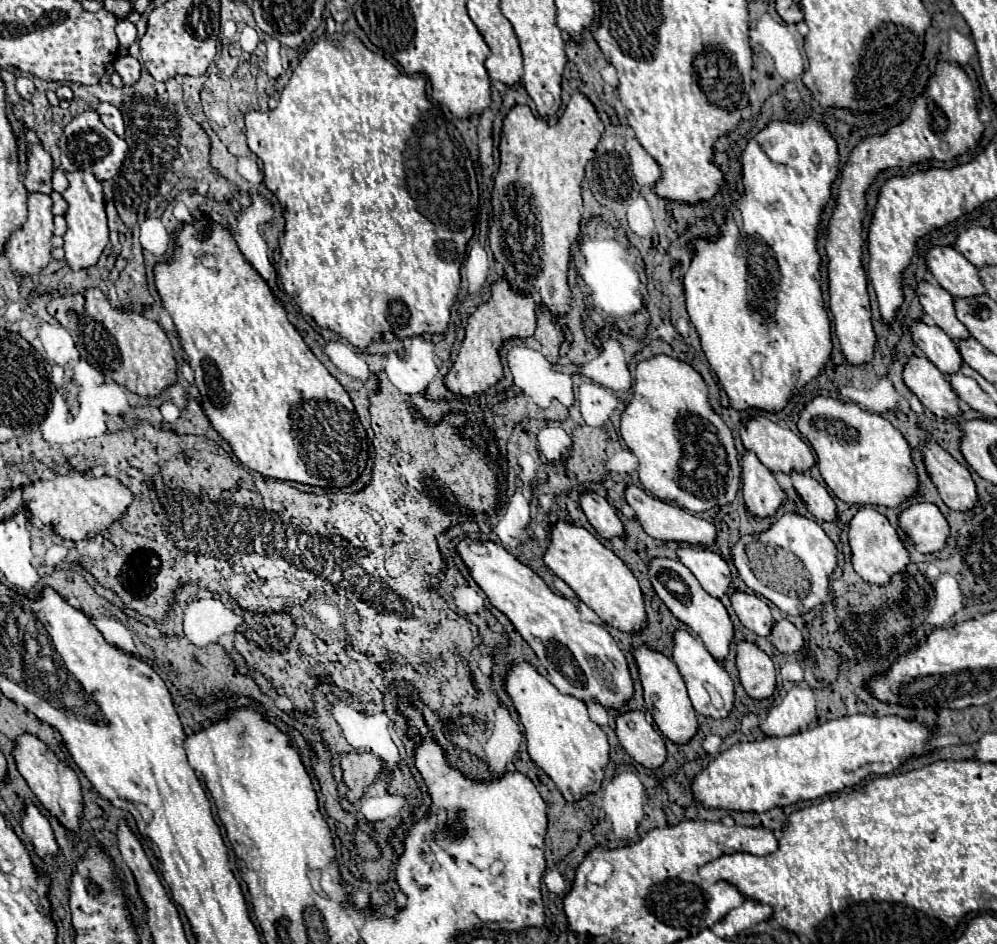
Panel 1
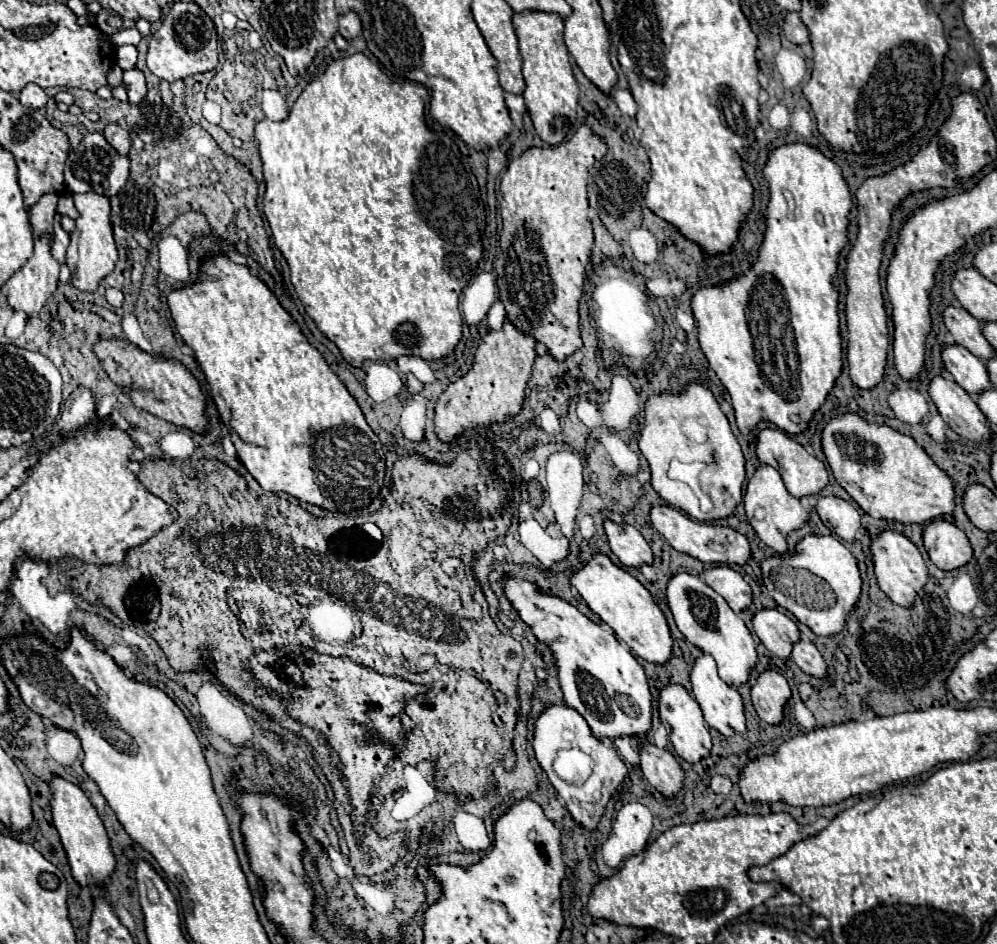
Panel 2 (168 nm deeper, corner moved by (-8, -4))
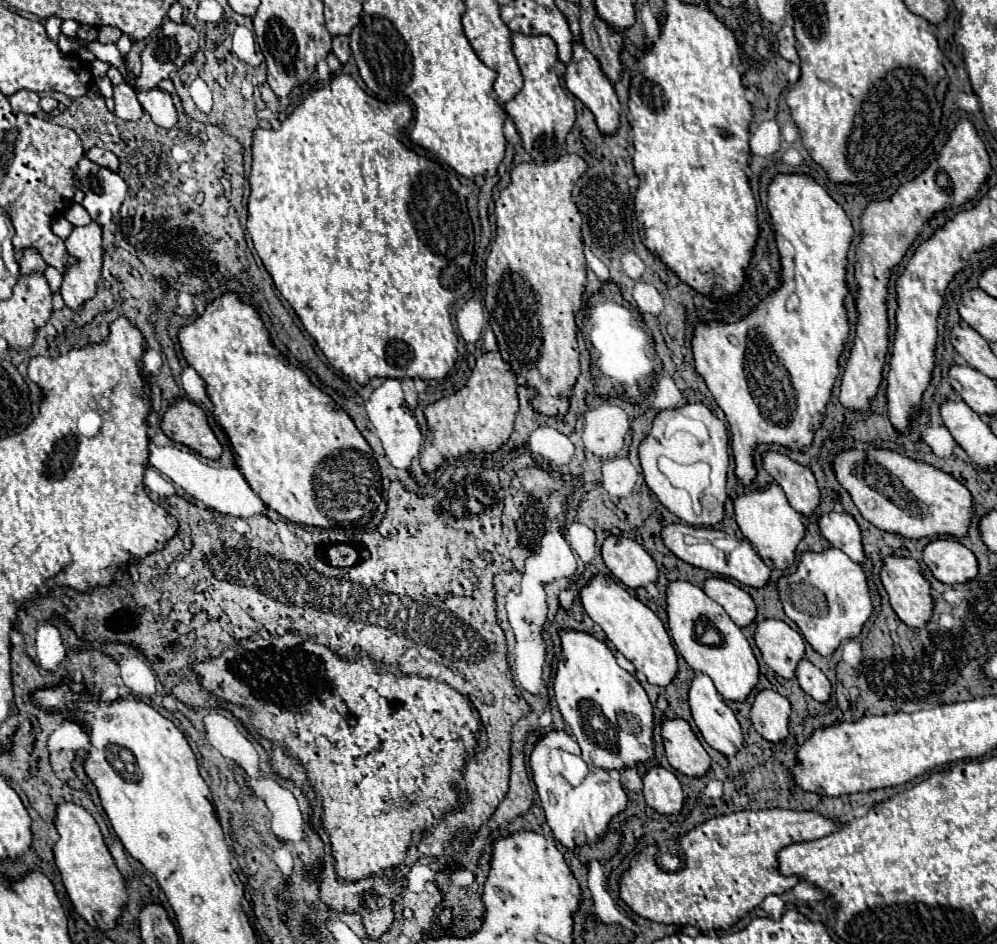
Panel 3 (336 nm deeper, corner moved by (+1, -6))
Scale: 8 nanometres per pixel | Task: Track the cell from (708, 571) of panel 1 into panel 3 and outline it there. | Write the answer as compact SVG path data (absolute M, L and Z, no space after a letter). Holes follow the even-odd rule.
M713 577L705 581L703 591L705 595L709 595L713 601L717 601L725 609L725 613L731 617L735 625L747 627L755 621L757 617L755 601L751 599L749 593L745 593L735 583L721 579L721 577Z

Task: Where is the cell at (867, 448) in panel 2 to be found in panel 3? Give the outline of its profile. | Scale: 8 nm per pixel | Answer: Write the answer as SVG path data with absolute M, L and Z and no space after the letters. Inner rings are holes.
M867 449L867 451L847 451L835 457L835 473L839 483L849 491L861 515L873 523L877 529L887 533L897 533L909 539L921 537L967 537L967 529L973 519L973 495L971 491L959 483L955 477L927 465L913 461L905 455L887 449Z

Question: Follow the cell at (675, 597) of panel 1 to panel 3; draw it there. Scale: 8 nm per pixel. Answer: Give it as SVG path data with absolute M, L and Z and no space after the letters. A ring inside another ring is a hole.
M673 581L667 589L667 615L669 615L671 637L673 637L679 653L687 661L687 665L695 673L705 673L707 677L711 677L711 681L715 683L715 689L723 695L723 699L745 701L759 683L759 665L757 665L753 649L751 649L749 641L745 639L743 631L729 619L729 615L723 611L723 607L719 603L715 603L713 599L709 599L701 587L695 587L687 581Z

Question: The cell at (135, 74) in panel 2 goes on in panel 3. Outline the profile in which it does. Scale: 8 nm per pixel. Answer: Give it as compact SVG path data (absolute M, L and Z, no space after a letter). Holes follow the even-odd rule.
M127 83L113 87L113 91L115 91L115 95L113 95L115 111L113 113L125 121L137 121L143 115L143 107L139 107L137 93Z

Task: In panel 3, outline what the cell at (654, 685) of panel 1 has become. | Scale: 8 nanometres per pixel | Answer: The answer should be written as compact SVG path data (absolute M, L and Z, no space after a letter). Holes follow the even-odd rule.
M665 719L661 735L667 759L675 771L687 777L703 777L711 769L711 759L687 721Z

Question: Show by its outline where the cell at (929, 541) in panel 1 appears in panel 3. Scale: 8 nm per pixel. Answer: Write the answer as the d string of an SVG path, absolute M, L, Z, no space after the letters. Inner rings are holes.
M931 539L923 551L923 561L931 569L933 577L947 585L967 583L979 573L975 555L955 539Z

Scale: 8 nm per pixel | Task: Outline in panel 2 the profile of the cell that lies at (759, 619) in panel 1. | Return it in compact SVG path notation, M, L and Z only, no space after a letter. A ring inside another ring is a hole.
M760 609L752 617L752 625L762 645L780 659L788 659L792 645L800 639L796 623L778 609Z

